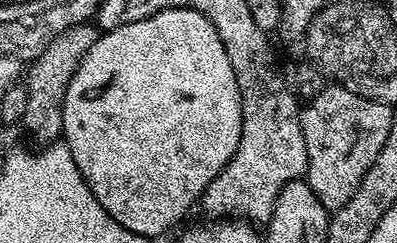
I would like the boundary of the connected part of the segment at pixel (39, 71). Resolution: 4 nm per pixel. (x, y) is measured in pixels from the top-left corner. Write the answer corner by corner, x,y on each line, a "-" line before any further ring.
82,22
73,28
65,28
65,32
53,39
49,48
41,52
41,56
30,59
25,70
27,99
21,126
31,133
33,141
39,142
35,144
55,144
60,141
63,132
65,92
71,83
71,76
77,72
81,60
89,52
89,48
93,48
99,36
100,31
91,22

